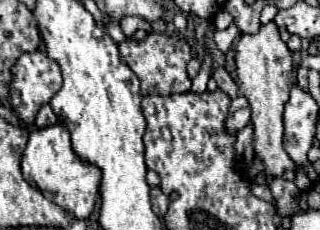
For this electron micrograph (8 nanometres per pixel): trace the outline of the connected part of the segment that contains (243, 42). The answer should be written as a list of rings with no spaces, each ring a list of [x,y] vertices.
[[[274,21],[260,25],[258,33],[242,33],[236,43],[236,67],[238,67],[238,87],[240,93],[248,99],[252,109],[252,127],[254,127],[254,155],[264,165],[266,179],[272,181],[274,177],[280,177],[284,171],[296,169],[292,159],[284,151],[282,141],[282,111],[284,103],[288,101],[290,87],[294,81],[294,65],[292,65],[292,53],[286,47],[286,43],[280,39],[278,25]]]

